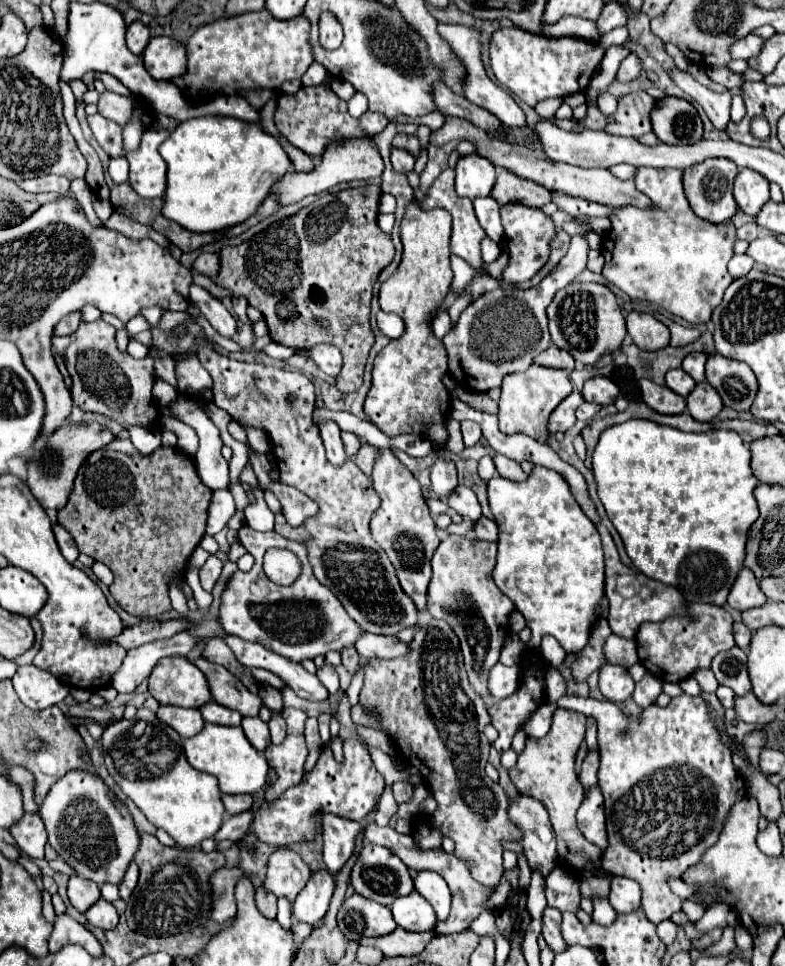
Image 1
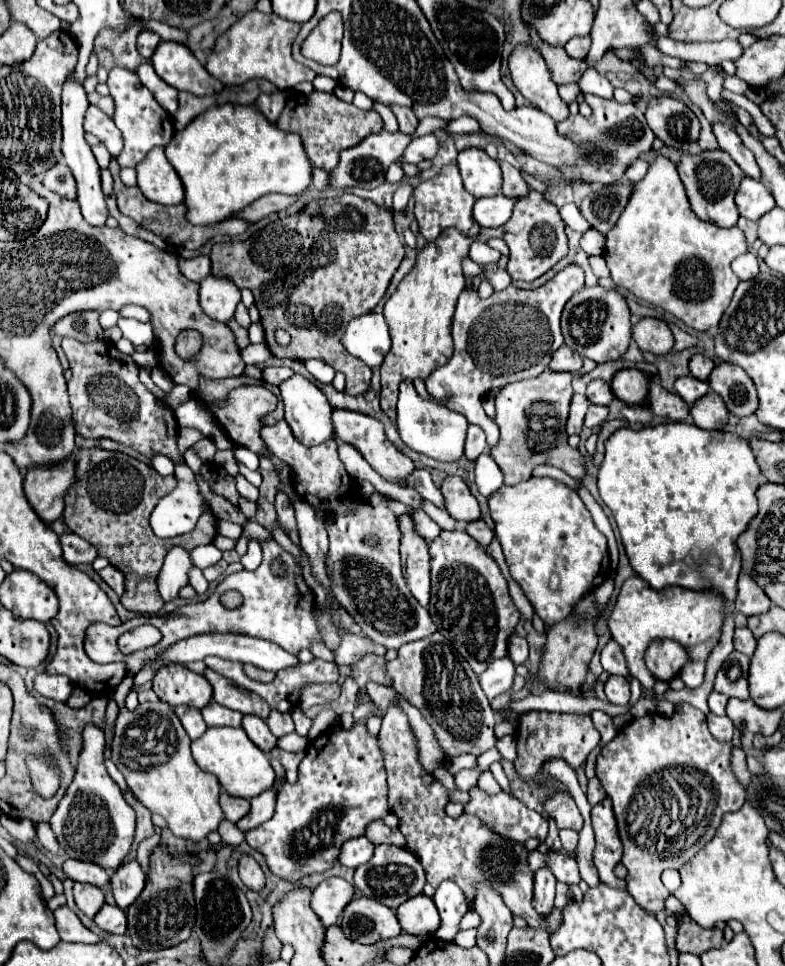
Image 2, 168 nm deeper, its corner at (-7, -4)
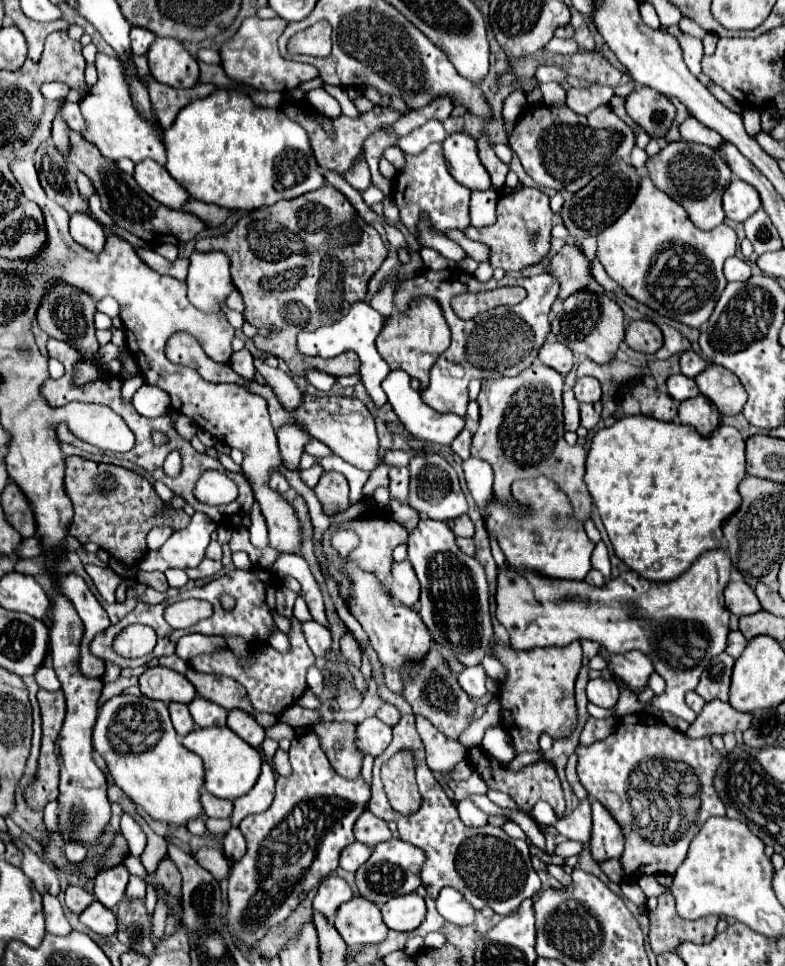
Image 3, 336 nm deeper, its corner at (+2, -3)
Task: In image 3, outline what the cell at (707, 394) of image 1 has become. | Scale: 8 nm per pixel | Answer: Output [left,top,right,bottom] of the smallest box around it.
[679,395,719,437]

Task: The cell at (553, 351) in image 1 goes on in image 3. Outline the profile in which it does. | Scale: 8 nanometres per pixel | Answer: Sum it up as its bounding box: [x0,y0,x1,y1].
[537,341,573,375]

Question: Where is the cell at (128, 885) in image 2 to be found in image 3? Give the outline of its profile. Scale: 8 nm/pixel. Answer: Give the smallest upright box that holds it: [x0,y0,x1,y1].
[93,865,129,909]

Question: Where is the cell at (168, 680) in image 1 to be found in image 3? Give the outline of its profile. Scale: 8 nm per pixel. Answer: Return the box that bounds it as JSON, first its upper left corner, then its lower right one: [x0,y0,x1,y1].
[139,665,195,703]

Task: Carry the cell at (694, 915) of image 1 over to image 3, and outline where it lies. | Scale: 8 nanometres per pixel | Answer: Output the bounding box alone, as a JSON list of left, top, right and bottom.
[619,881,645,905]

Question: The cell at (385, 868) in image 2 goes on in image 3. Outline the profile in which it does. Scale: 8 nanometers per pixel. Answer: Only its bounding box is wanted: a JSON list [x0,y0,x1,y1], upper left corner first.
[355,839,425,905]

